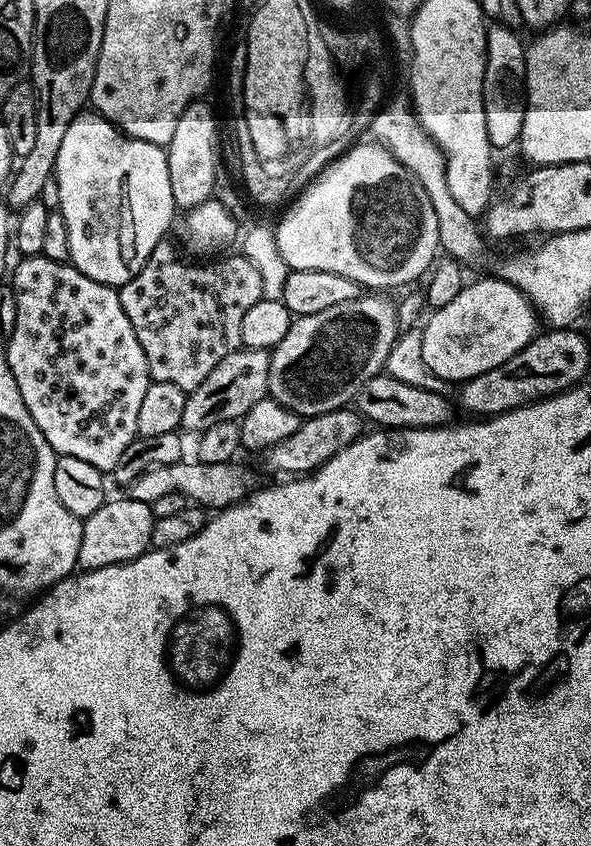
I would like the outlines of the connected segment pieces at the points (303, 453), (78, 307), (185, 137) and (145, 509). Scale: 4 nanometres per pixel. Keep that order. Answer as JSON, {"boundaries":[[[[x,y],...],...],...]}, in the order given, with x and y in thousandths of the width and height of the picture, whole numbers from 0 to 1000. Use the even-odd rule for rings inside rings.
{"boundaries":[[[[589,480],[509,495],[504,508],[497,508],[491,518],[477,518],[477,522],[464,522],[464,527],[445,531],[447,553],[453,558],[475,558],[475,564],[481,565],[506,565],[526,560],[552,546],[558,546],[565,537],[592,527],[592,522],[606,519],[619,506],[614,500],[618,498],[609,488]]],[[[73,300],[44,303],[32,310],[27,318],[19,318],[27,375],[10,415],[24,452],[37,461],[37,475],[44,475],[51,494],[64,499],[64,508],[71,508],[96,540],[139,541],[169,558],[188,559],[213,527],[234,514],[234,483],[254,453],[247,418],[240,418],[227,385],[220,385],[213,366],[206,366],[203,346],[188,336],[146,329],[120,311],[100,312]]],[[[327,121],[318,129],[301,139],[301,149],[294,149],[294,163],[281,173],[284,181],[284,200],[288,201],[288,225],[294,229],[299,247],[316,248],[335,243],[342,239],[360,235],[362,201],[369,196],[365,189],[365,137],[359,128],[347,121]]],[[[215,589],[178,590],[176,597],[159,603],[159,608],[140,611],[139,645],[132,645],[134,670],[151,676],[234,661],[257,648],[259,613],[255,596]]]]}

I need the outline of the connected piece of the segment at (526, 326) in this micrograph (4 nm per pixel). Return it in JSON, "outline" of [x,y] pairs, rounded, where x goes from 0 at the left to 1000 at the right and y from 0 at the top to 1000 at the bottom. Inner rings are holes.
{"outline":[[[805,331],[794,335],[755,362],[736,365],[716,384],[714,423],[741,447],[783,452],[836,433],[849,433],[909,396],[910,370],[863,333]]]}

